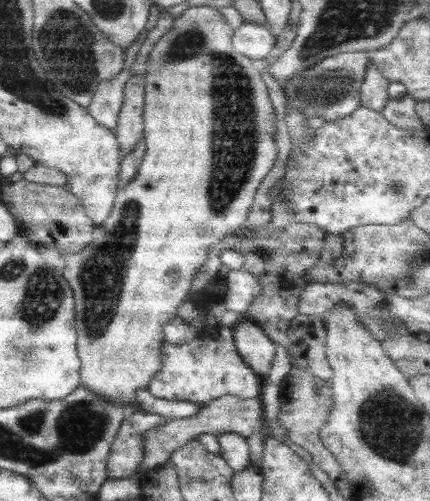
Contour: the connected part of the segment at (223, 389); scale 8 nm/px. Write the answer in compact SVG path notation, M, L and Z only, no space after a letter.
M219 327L211 332L211 340L198 338L183 344L164 342L161 351L161 370L149 383L149 392L163 400L208 403L220 396L231 395L242 399L259 397L262 376L241 359L234 345L232 328Z

